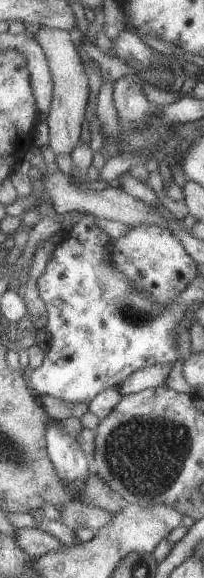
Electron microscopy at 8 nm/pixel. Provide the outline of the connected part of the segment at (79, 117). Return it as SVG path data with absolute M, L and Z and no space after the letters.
M49 26L37 27L38 30L34 38L44 53L52 77L50 108L45 119L43 119L48 125L48 145L55 156L57 154L69 154L79 141L79 130L85 117L85 105L90 90L87 86L87 75L83 70L75 46L71 44L68 32Z

